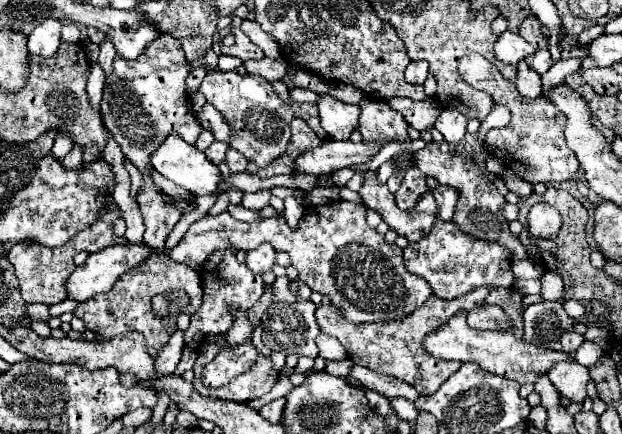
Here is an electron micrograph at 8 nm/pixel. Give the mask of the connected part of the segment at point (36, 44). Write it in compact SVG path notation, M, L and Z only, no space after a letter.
M44 19L28 35L28 51L40 57L52 57L60 45L60 27L62 27L60 21Z

